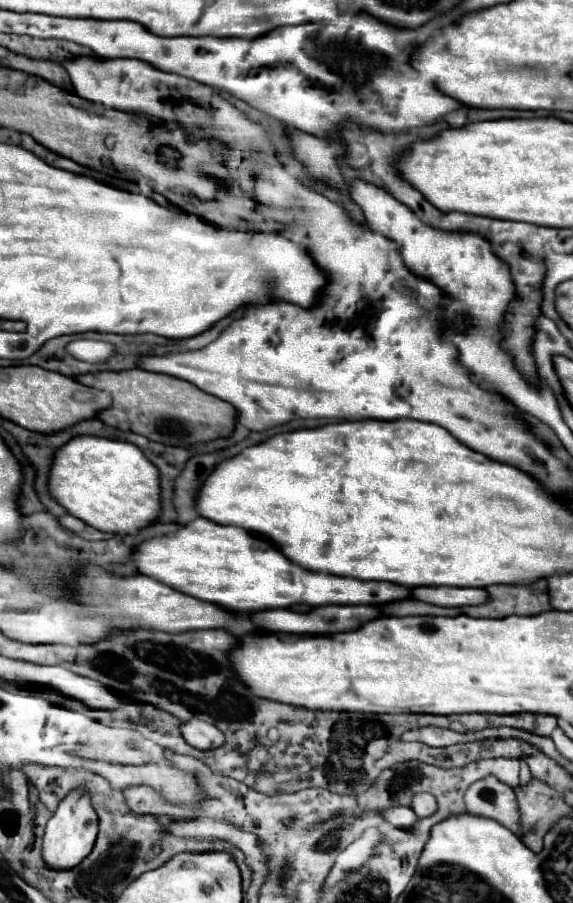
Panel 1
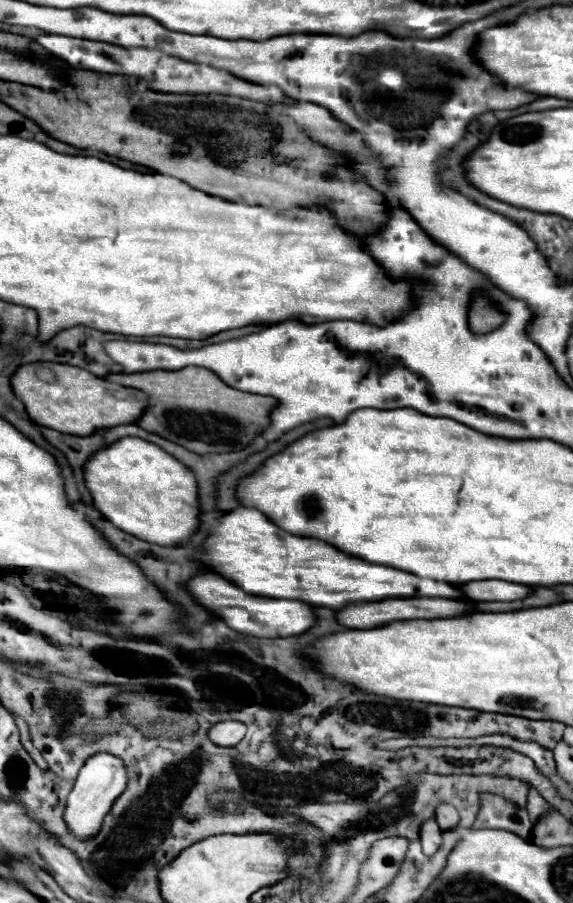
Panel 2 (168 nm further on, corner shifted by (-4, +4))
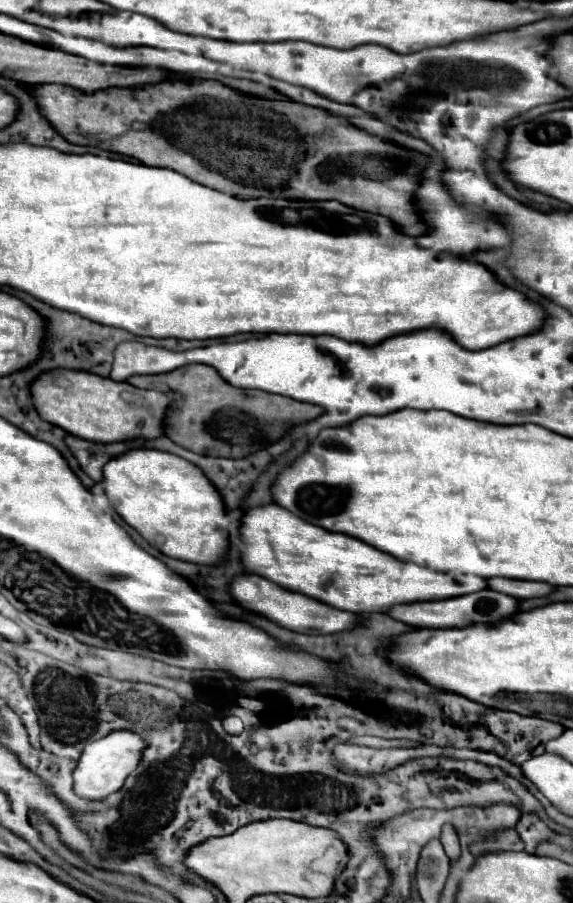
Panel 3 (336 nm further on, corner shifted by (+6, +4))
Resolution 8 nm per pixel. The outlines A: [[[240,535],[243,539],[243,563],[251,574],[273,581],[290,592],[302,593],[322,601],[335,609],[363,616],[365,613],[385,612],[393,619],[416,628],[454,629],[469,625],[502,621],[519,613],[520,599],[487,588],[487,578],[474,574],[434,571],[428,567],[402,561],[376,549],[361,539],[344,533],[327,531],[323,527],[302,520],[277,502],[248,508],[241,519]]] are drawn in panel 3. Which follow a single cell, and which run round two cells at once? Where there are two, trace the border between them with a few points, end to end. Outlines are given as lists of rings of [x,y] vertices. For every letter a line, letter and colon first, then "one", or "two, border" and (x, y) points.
A: two, border (486, 588), (453, 597), (396, 604), (385, 612)

